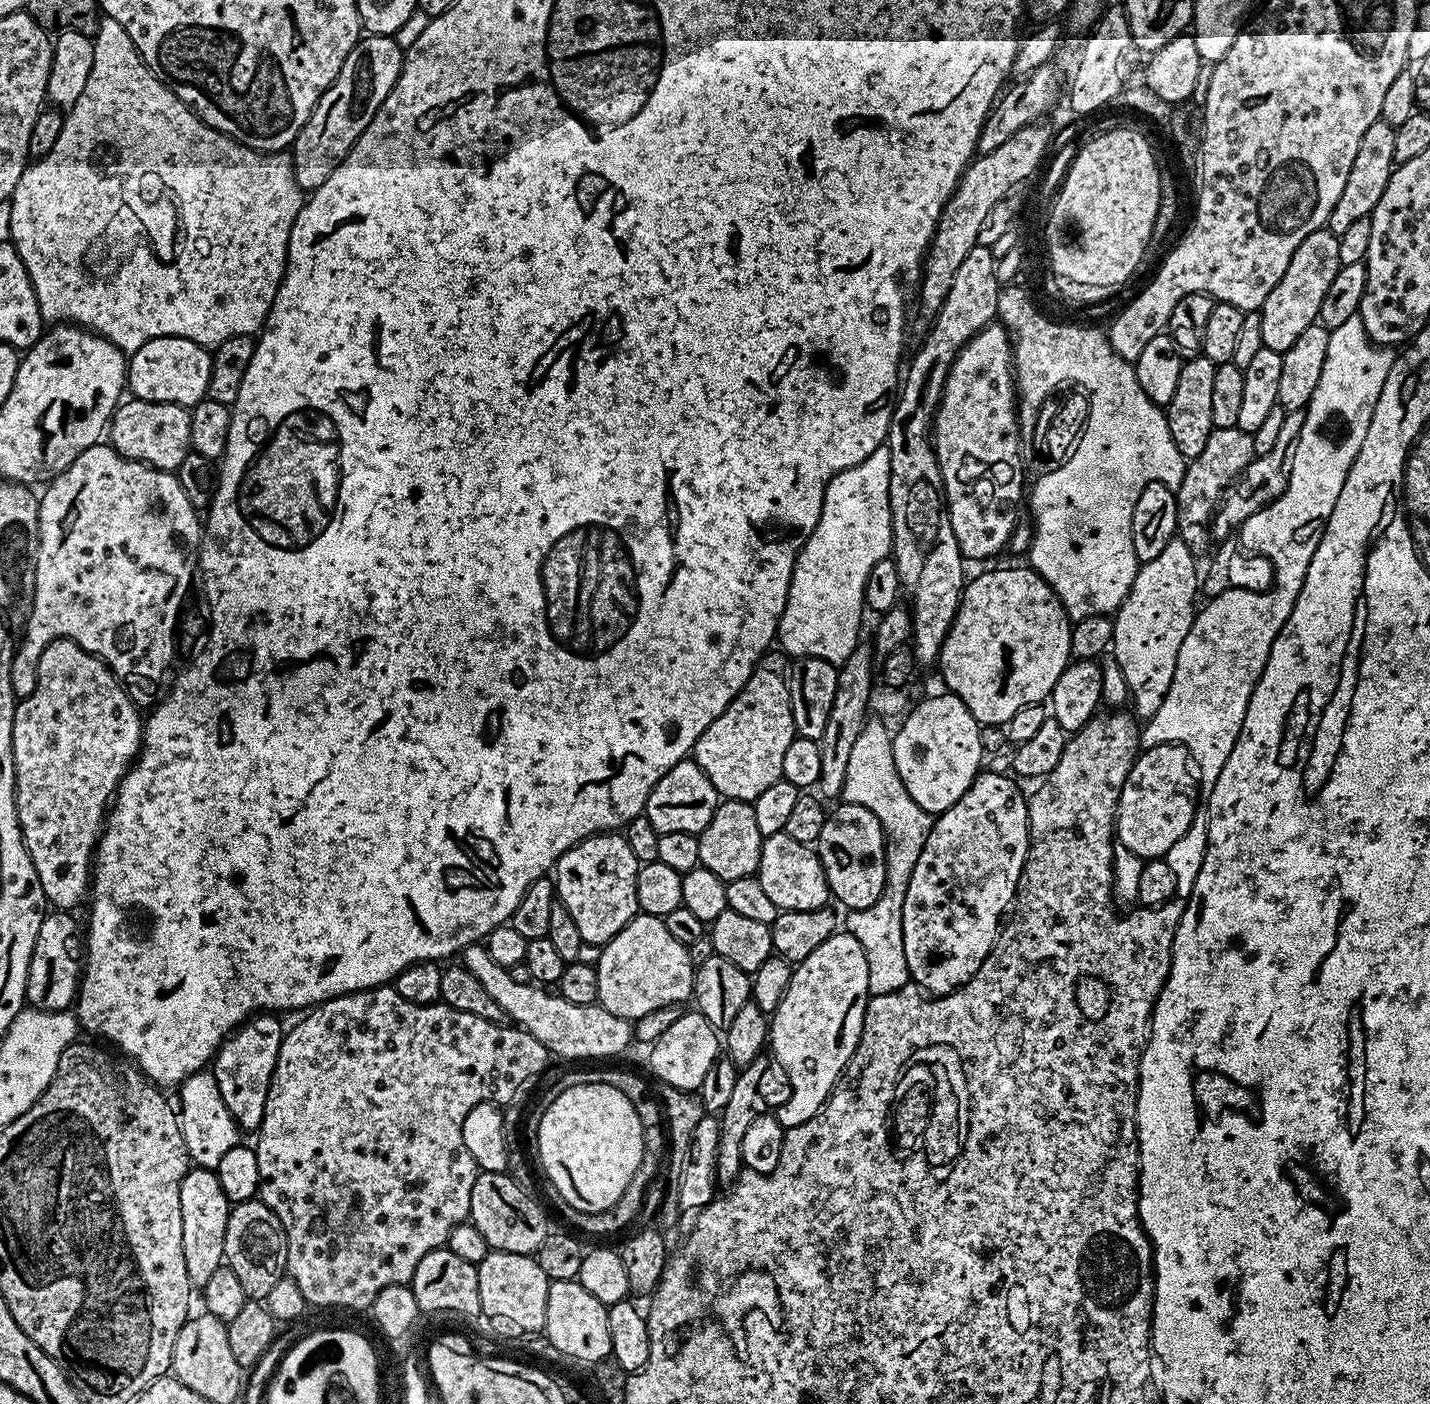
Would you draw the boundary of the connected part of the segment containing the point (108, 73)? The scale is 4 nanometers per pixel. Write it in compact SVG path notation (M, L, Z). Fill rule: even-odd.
M104 16L103 19L97 23L92 45L94 46L94 66L90 66L90 74L86 78L86 86L82 90L82 94L74 102L74 106L67 109L66 115L64 116L62 134L58 134L58 142L54 142L54 147L50 150L50 154L33 159L31 163L29 163L28 167L25 168L24 173L22 174L22 178L18 178L18 186L14 186L14 194L12 195L10 203L7 205L7 208L9 207L8 232L12 235L9 236L10 243L16 247L18 254L22 258L22 262L26 266L26 274L34 286L34 294L36 295L36 301L38 302L40 317L52 326L61 322L71 322L81 328L88 329L89 332L97 332L99 336L105 336L111 344L118 346L121 352L125 354L137 352L146 342L150 342L154 338L162 338L163 336L190 338L190 342L198 342L205 346L215 346L222 342L226 342L226 338L234 338L235 336L252 336L253 334L259 333L261 329L265 327L266 321L268 320L268 312L272 309L272 303L280 289L280 280L284 276L284 266L288 263L288 239L290 238L290 230L294 226L298 214L304 208L306 203L306 192L305 189L298 186L291 155L285 154L284 152L259 152L256 148L248 148L245 144L241 144L239 140L234 140L224 132L219 132L216 128L211 128L207 122L200 119L191 108L188 108L183 104L181 100L177 98L177 96L175 96L174 93L172 93L170 89L147 68L144 64L144 59L136 53L134 42L130 42L130 34L126 34L126 30L122 30L122 26L118 26L118 22L114 22L114 18ZM148 194L150 194L150 198L158 198L160 216L164 216L164 212L162 212L162 210L166 210L164 204L168 206L168 204L172 204L172 200L174 200L174 202L180 200L180 212L178 214L179 216L184 216L184 228L188 228L188 248L174 248L174 250L188 250L188 252L178 252L174 260L164 260L164 258L162 258L162 250L158 250L156 246L154 246L154 251L150 256L134 256L134 254L138 252L136 246L128 246L128 204L130 204L130 196L138 196L138 198L142 198L142 200L148 200ZM80 262L84 262L84 264L94 264L94 266L100 266L100 268L116 268L116 270L120 270L120 275L116 276L115 280L111 280L111 283L82 287L83 277L80 275Z

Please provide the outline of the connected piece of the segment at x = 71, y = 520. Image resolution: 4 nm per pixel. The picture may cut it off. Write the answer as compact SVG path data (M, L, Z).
M101 442L82 450L66 470L62 470L57 476L53 476L48 488L40 496L40 545L38 546L38 566L36 567L36 585L34 586L34 602L28 615L28 622L22 629L16 645L16 657L14 658L14 690L17 697L23 698L32 695L36 685L38 674L38 662L42 658L42 650L50 646L55 640L72 640L78 646L82 646L88 652L99 656L105 664L111 668L114 675L127 685L128 696L137 706L152 706L157 703L157 696L147 690L152 688L164 675L169 675L168 669L168 640L174 632L172 615L182 611L180 604L184 595L188 592L188 583L192 580L192 568L188 565L188 551L195 549L200 543L202 535L202 520L198 510L186 496L186 490L182 488L182 482L176 477L175 472L163 472L157 468L151 468L149 464L143 464L137 460L128 460L122 454L113 450L111 444Z

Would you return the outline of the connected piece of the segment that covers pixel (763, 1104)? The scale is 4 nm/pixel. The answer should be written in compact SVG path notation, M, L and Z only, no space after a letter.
M764 1054L737 1073L733 1093L726 1102L726 1106L719 1113L719 1148L718 1162L716 1163L717 1181L724 1186L731 1185L733 1180L740 1175L743 1167L741 1158L741 1146L743 1135L746 1134L747 1127L755 1118L765 1115L769 1110L774 1110L786 1102L791 1088L787 1081L777 1077L770 1072L772 1067L771 1059Z

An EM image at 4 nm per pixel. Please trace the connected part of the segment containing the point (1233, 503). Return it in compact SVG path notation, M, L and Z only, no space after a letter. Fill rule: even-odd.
M1285 412L1282 422L1282 431L1278 434L1274 446L1266 454L1257 456L1246 466L1246 470L1240 475L1235 485L1224 494L1220 507L1212 522L1212 535L1217 541L1229 539L1258 510L1262 510L1268 504L1272 504L1286 490L1290 482L1290 470L1292 469L1292 449L1296 447L1296 440L1300 437L1304 412Z

